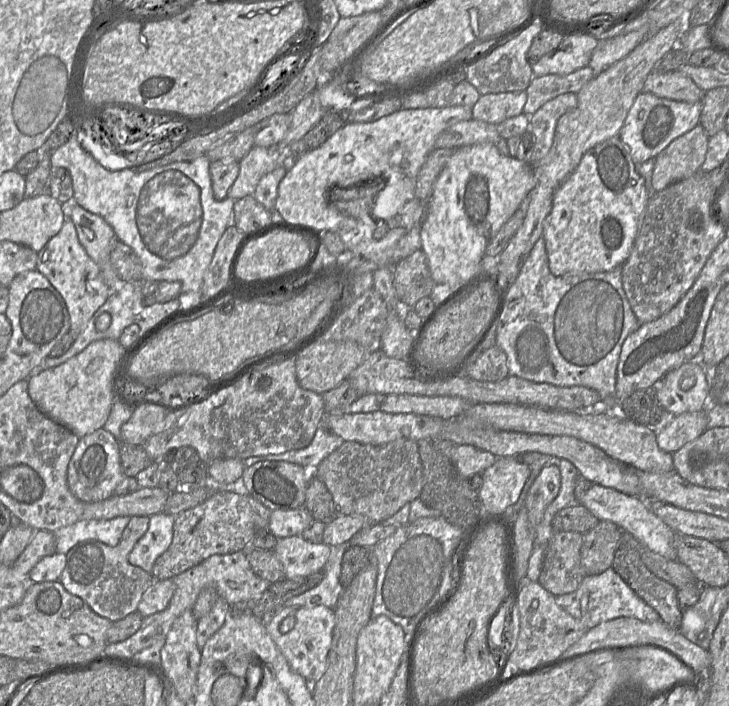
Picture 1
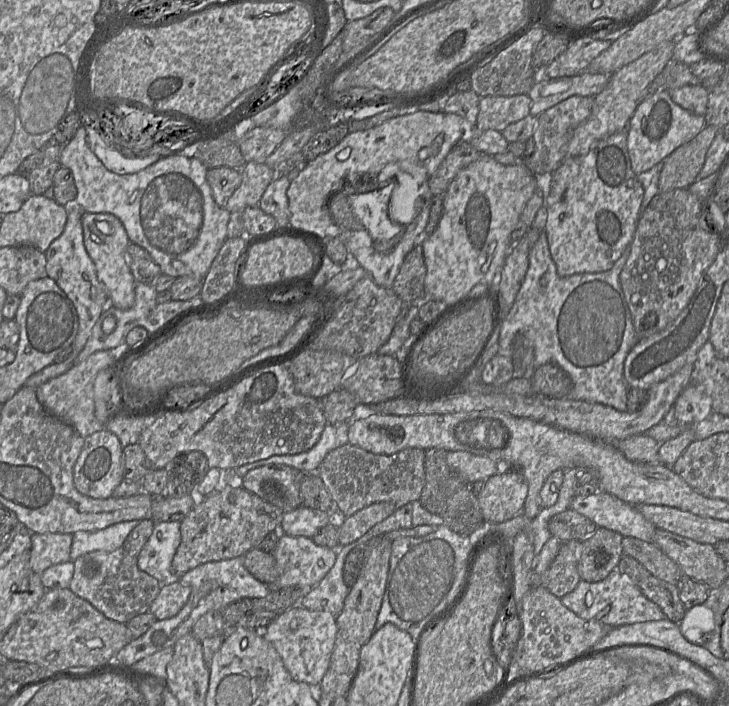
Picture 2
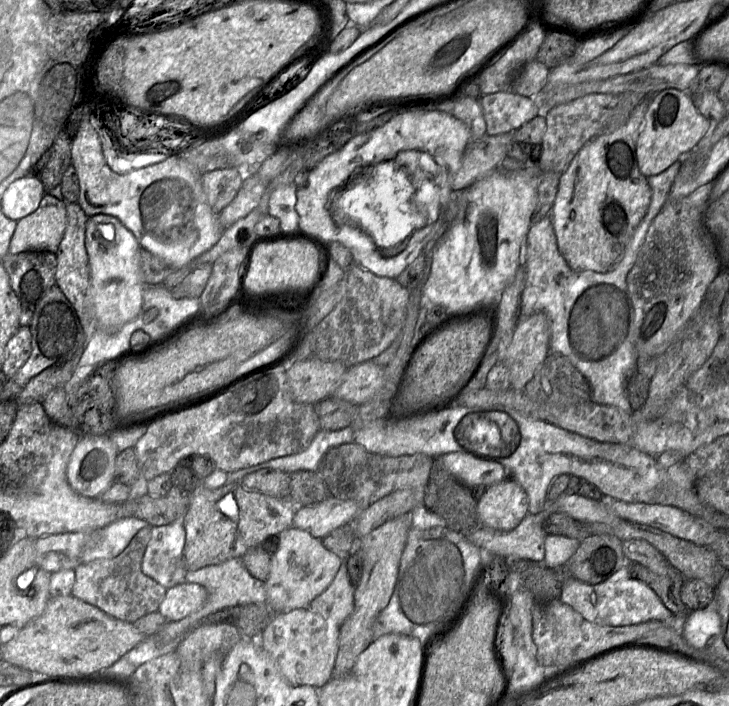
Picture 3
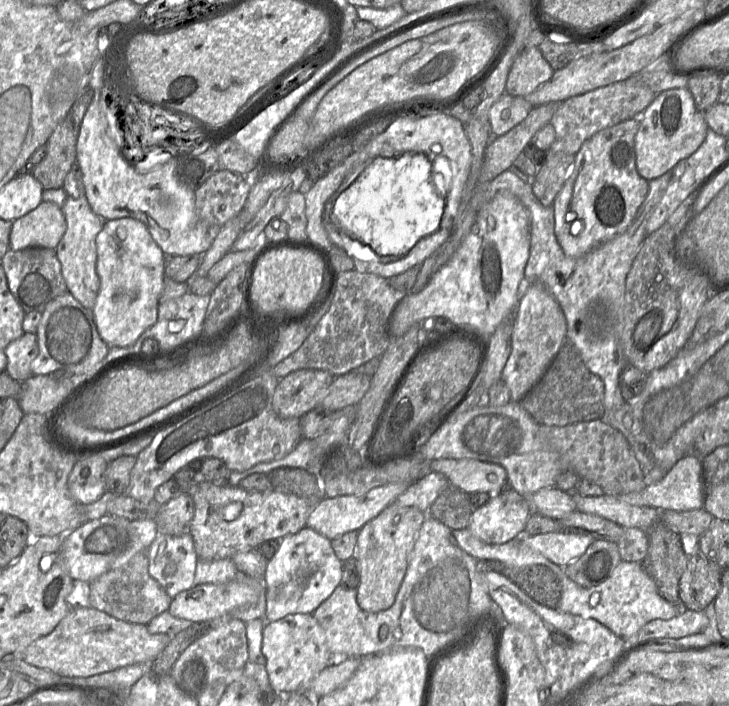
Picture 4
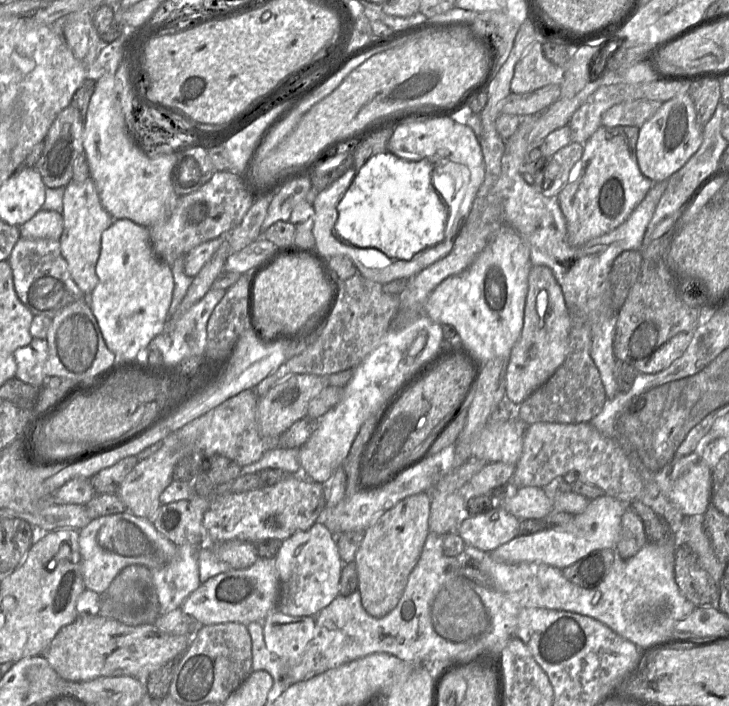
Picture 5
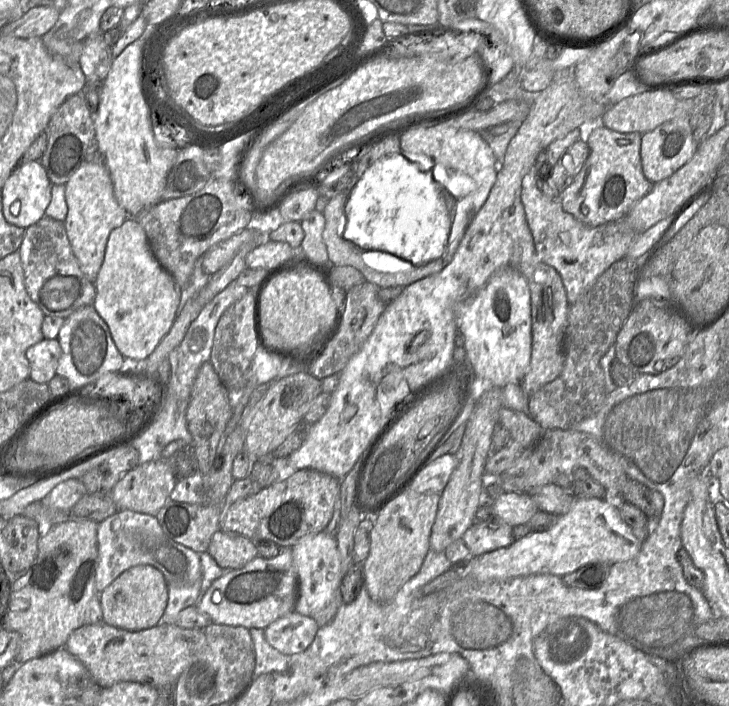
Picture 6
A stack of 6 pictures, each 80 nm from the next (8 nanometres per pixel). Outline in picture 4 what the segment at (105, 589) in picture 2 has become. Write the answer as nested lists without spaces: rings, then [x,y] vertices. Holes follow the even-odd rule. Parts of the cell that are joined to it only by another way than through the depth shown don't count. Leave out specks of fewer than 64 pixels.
[[[148,550],[135,554],[127,564],[111,569],[89,583],[91,607],[125,622],[147,625],[154,617],[167,612],[171,598],[148,573]]]

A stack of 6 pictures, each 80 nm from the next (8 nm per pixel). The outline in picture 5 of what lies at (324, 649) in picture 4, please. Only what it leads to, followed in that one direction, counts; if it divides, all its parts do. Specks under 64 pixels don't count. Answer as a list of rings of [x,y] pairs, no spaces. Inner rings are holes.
[[[274,610],[264,621],[266,648],[283,662],[295,664],[315,636],[313,616],[291,616]]]

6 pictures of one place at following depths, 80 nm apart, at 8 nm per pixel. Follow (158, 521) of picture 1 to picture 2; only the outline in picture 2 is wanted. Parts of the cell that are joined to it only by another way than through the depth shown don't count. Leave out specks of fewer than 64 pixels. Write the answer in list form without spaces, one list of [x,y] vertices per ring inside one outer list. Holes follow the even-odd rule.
[[[180,521],[154,522],[152,534],[139,553],[138,568],[155,578],[161,586],[178,582],[179,578],[171,572],[171,564],[180,543]]]

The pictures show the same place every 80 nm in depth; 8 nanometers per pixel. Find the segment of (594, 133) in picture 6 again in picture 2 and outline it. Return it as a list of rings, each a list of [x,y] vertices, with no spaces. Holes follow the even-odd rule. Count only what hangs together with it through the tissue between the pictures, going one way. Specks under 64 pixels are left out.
[[[626,130],[600,140],[584,155],[566,157],[550,176],[535,176],[547,210],[545,234],[558,275],[610,270],[633,240],[644,198],[629,158]]]

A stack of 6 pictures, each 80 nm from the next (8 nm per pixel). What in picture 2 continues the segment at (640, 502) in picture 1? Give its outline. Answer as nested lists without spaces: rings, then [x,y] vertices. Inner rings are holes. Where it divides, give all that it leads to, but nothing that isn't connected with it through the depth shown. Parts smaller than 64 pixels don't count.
[[[604,491],[589,496],[575,495],[570,509],[595,523],[622,536],[634,537],[653,543],[657,528],[636,506],[626,503]]]

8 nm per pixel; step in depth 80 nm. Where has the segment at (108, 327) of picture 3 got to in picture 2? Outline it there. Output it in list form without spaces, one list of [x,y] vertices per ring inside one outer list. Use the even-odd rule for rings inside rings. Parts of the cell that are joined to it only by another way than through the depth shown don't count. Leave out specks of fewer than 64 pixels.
[[[83,212],[81,216],[83,242],[93,261],[97,277],[109,294],[109,304],[120,310],[130,309],[135,303],[136,281],[127,264],[127,247],[130,244],[127,232],[121,221],[110,213]]]

